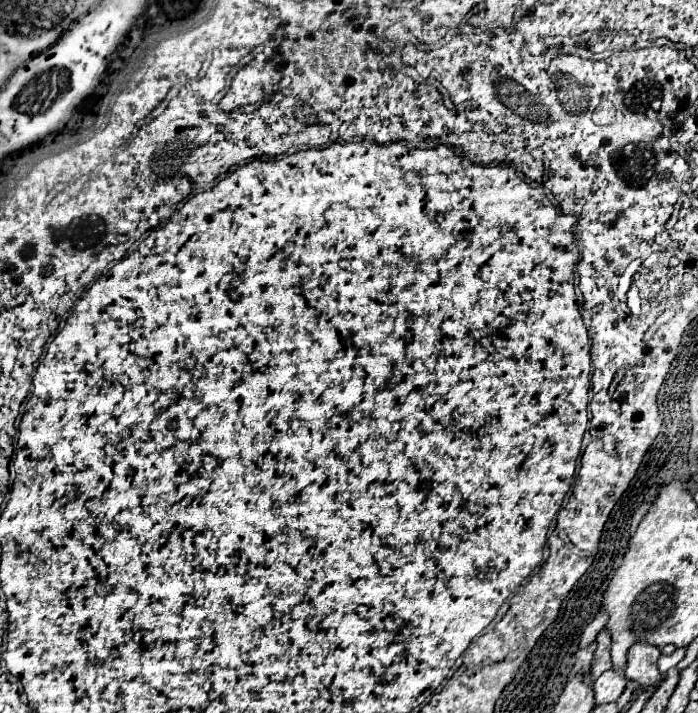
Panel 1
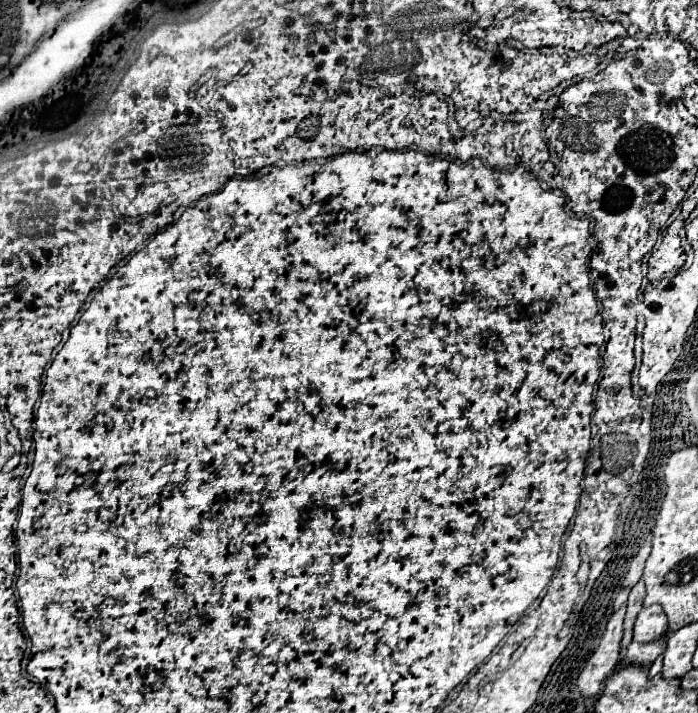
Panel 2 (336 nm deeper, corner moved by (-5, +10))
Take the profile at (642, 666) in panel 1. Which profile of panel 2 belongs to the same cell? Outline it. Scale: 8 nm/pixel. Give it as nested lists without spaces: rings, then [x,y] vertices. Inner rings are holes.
[[[660,605],[644,607],[634,623],[634,641],[648,643],[656,637],[662,637],[668,631],[668,619]]]

